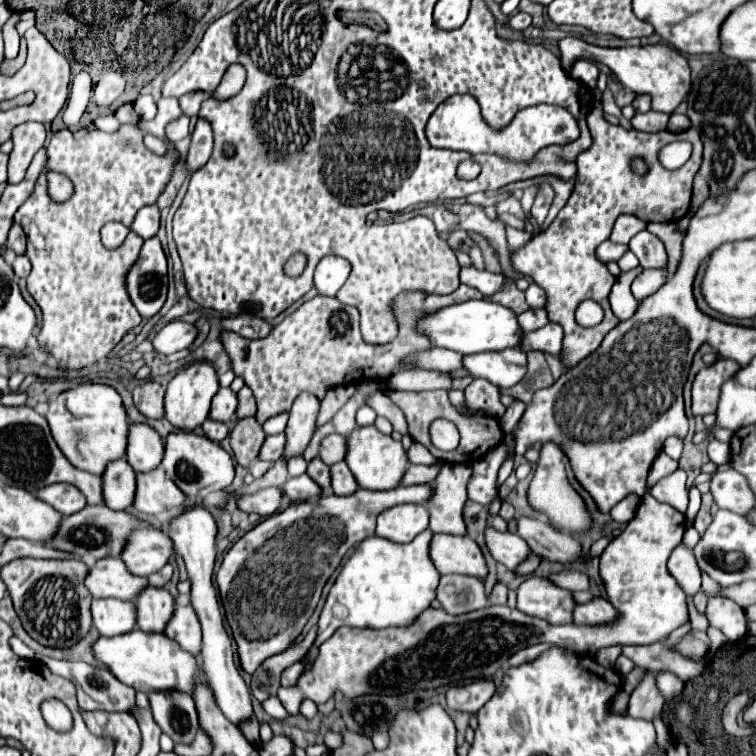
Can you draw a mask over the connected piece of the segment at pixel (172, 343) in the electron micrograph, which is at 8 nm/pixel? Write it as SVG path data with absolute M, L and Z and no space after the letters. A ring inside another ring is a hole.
M174 320L166 324L152 340L154 350L160 354L174 354L180 350L190 348L190 344L196 340L198 330L194 324L188 324L184 320Z

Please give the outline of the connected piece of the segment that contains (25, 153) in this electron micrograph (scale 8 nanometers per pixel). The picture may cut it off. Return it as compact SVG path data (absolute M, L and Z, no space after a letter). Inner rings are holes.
M26 122L14 128L12 140L14 140L14 150L10 154L10 164L8 164L8 184L18 184L24 178L32 156L44 146L46 130L38 122Z

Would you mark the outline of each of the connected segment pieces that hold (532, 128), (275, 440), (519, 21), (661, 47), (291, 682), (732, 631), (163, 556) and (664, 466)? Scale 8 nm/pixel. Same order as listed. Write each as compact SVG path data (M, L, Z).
M456 94L450 96L446 102L442 102L436 112L430 116L426 126L426 138L434 148L448 148L448 150L464 150L470 154L500 154L514 162L530 162L538 150L552 146L552 144L568 144L578 138L580 130L576 120L570 112L566 112L560 106L540 104L526 108L518 112L514 120L504 130L492 130L482 114L476 98L468 94Z
M284 432L282 434L276 434L276 436L268 436L262 450L260 450L260 460L268 460L268 462L276 462L278 458L282 458L284 454Z
M518 12L516 16L510 18L510 28L512 30L526 30L530 26L530 14L524 14L524 12Z
M562 38L560 40L560 60L566 72L574 66L574 60L586 58L586 60L596 60L606 64L614 76L626 86L628 90L640 94L646 92L652 96L652 110L656 112L666 112L672 114L672 110L684 100L684 96L690 92L690 66L688 60L676 52L674 48L666 44L648 44L648 46L626 46L626 48L600 48L586 44L580 38Z
M300 660L300 662L292 664L290 668L286 668L282 672L282 686L296 686L300 674L304 672L304 666L306 666L306 660Z
M708 598L706 618L710 626L718 628L732 642L746 634L746 614L740 606L736 606L736 602L728 598Z
M152 528L134 530L120 554L120 558L128 566L128 572L144 578L158 572L172 556L172 540L164 532Z
M662 452L662 454L654 460L652 470L650 470L650 474L648 474L648 482L650 482L650 486L652 486L654 482L658 482L662 476L672 474L676 468L678 468L678 462L672 460L672 458L668 458L668 456Z

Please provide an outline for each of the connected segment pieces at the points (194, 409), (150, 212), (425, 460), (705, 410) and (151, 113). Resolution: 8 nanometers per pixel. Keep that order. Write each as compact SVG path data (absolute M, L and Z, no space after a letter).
M194 362L188 368L180 370L168 384L166 388L166 398L164 398L164 408L166 408L166 418L172 422L172 426L180 430L194 430L198 428L210 412L210 402L214 394L218 392L218 376L216 370L210 362Z
M155 205L144 206L142 210L138 210L130 230L134 234L138 234L142 240L148 240L152 236L156 236L160 228L160 209Z
M412 442L410 450L408 450L408 460L410 460L410 464L424 464L424 466L438 466L438 464L442 464L422 444L416 444L416 442Z
M720 360L712 366L702 368L692 384L692 412L694 416L698 414L710 414L716 410L718 406L718 394L720 394L720 386L732 378L732 374L736 374L736 370L740 370L740 366L732 360Z
M140 96L134 102L134 110L138 112L138 116L142 120L152 120L156 116L156 102L154 102L152 96Z

